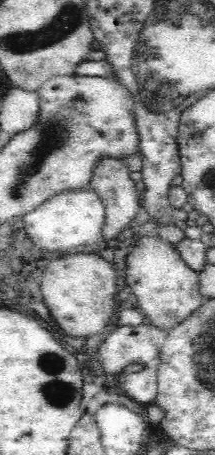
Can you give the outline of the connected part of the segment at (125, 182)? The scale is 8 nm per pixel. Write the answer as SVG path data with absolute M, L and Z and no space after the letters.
M102 153L97 156L91 174L89 184L100 193L100 197L104 200L107 210L107 220L103 228L102 234L107 239L120 234L126 227L129 226L133 218L136 217L138 208L140 207L140 195L135 189L135 183L129 173L129 168L121 156L111 156L108 153Z

